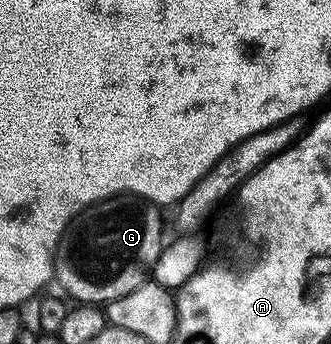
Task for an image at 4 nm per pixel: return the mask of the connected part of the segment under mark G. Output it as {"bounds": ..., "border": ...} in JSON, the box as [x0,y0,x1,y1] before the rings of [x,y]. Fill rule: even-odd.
{"bounds":[55,201,161,305],"border":[[[106,201],[84,211],[73,220],[68,231],[61,236],[61,244],[55,256],[55,279],[67,294],[81,305],[104,305],[119,297],[127,297],[139,285],[143,285],[151,275],[157,260],[161,257],[161,219],[156,210],[146,209],[133,201]]]}

